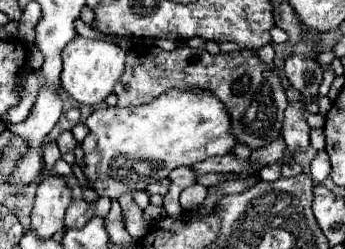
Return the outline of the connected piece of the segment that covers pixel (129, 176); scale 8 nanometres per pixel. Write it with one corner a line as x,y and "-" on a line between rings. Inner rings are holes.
170,89
168,93
162,93
150,103
138,107
102,107
86,119
86,127
90,129
90,133
82,141
86,165
84,175
90,187
94,187
100,197
110,199
118,199
122,193
132,193
152,181
160,181
168,177
168,173
176,167
194,165
214,155
226,155
236,145
236,137
230,133
230,113
224,103
220,103
218,97
212,95
208,89

